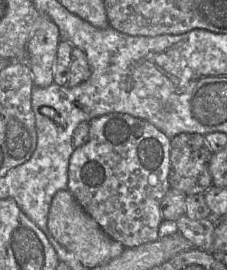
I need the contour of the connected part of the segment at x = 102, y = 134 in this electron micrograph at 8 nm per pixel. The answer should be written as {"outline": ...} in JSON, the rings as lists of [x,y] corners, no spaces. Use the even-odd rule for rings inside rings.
{"outline":[[[111,113],[94,118],[89,122],[88,141],[81,147],[74,148],[69,160],[67,189],[74,196],[81,208],[96,221],[100,228],[110,238],[120,242],[124,248],[133,248],[159,239],[158,229],[163,221],[160,206],[161,201],[170,189],[170,149],[171,139],[151,123],[124,113]]]}

